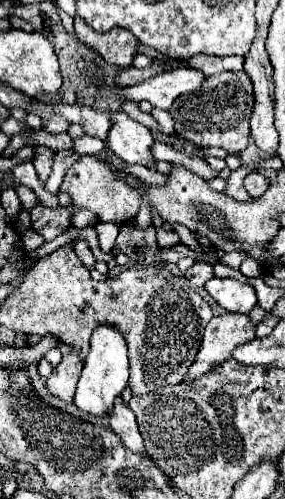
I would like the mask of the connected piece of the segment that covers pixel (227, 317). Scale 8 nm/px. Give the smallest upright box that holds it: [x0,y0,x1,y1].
[184,314,256,384]

